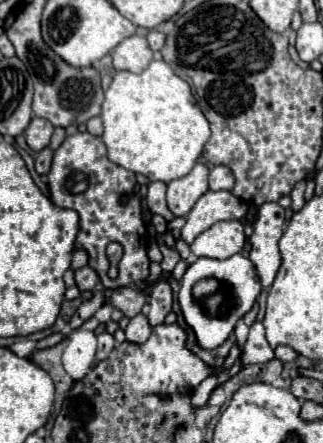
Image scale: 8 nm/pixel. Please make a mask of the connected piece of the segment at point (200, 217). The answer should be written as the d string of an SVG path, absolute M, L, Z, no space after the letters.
M208 190L198 198L194 208L186 216L186 224L182 228L182 240L192 242L200 232L208 230L212 224L222 220L242 220L248 214L246 202L238 200L232 192Z

